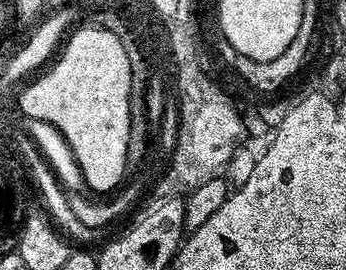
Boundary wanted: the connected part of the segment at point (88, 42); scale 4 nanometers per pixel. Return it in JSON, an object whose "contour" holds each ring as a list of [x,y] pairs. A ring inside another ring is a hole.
{"contour":[[[85,32],[79,33],[78,37],[71,33],[61,49],[56,57],[58,68],[48,71],[41,84],[21,90],[16,97],[17,108],[23,118],[42,120],[62,133],[90,191],[106,193],[109,189],[117,190],[126,177],[128,155],[129,102],[126,89],[129,74],[126,72],[126,57],[123,57],[121,45],[109,33]]]}

